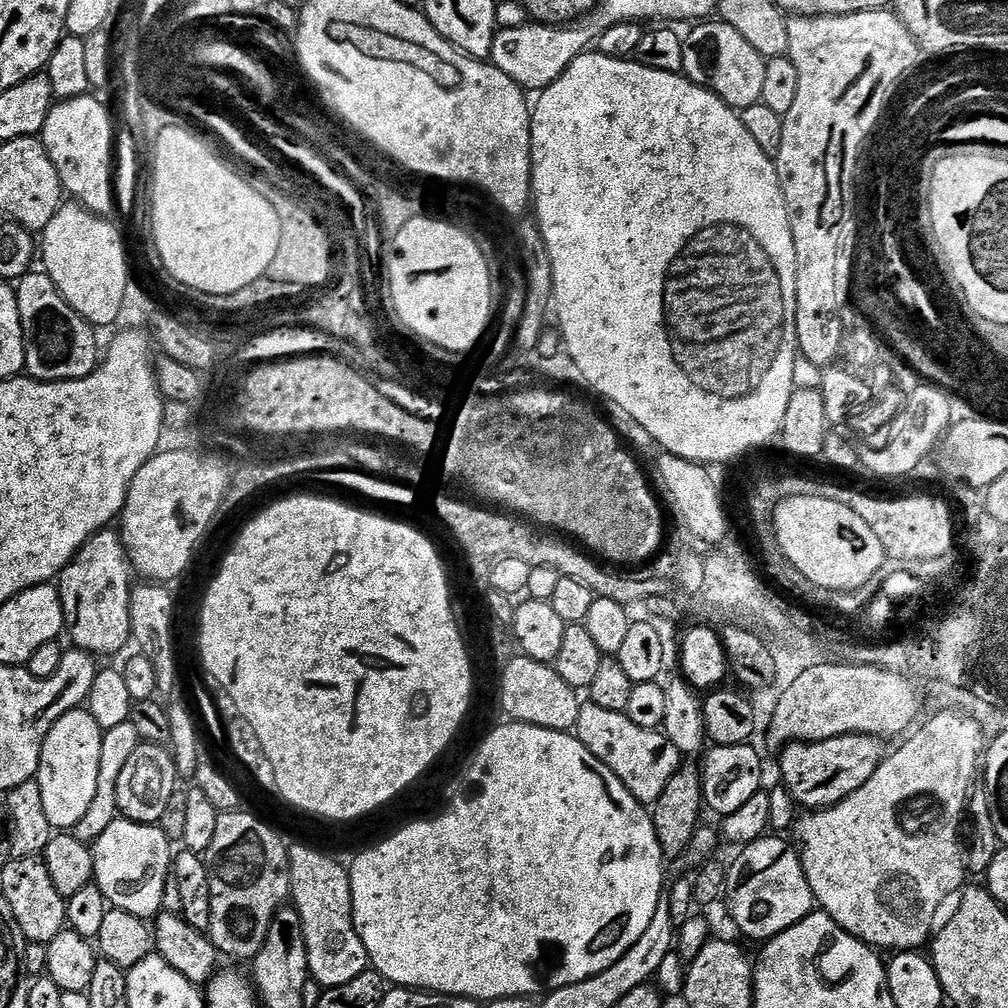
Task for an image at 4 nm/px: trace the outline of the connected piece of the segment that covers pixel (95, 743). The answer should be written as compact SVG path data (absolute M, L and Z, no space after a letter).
M87 707L72 708L62 714L46 734L41 750L38 781L46 816L56 830L72 830L90 810L98 791L99 770L102 766L102 744L105 729L100 728Z

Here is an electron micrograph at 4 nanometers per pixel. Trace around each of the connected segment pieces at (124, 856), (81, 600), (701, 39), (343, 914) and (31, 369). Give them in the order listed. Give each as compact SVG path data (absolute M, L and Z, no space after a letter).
M117 818L94 841L95 883L100 885L113 905L145 918L155 917L165 907L168 875L174 872L172 848L173 841L168 839L163 828L151 824L134 824L127 818Z
M105 530L94 534L78 550L76 559L67 564L58 577L64 606L64 622L72 628L73 645L97 657L120 652L134 636L131 622L131 594L134 569L128 559L121 533Z
M712 22L701 23L697 27L701 28L692 36L693 42L700 44L700 68L704 71L703 79L707 87L718 93L731 108L737 110L761 103L768 60L734 26L725 22L708 23Z
M295 843L295 852L290 854L290 866L292 867L291 899L296 899L297 911L304 922L308 942L308 970L313 981L320 983L321 989L342 986L346 982L354 982L358 974L369 971L370 957L368 947L360 937L357 917L352 907L352 878L347 867L344 868L336 860L331 860L327 851L319 847Z
M29 270L15 285L18 308L24 326L24 366L29 377L38 380L81 380L98 367L97 329L69 306L68 299L47 271Z

